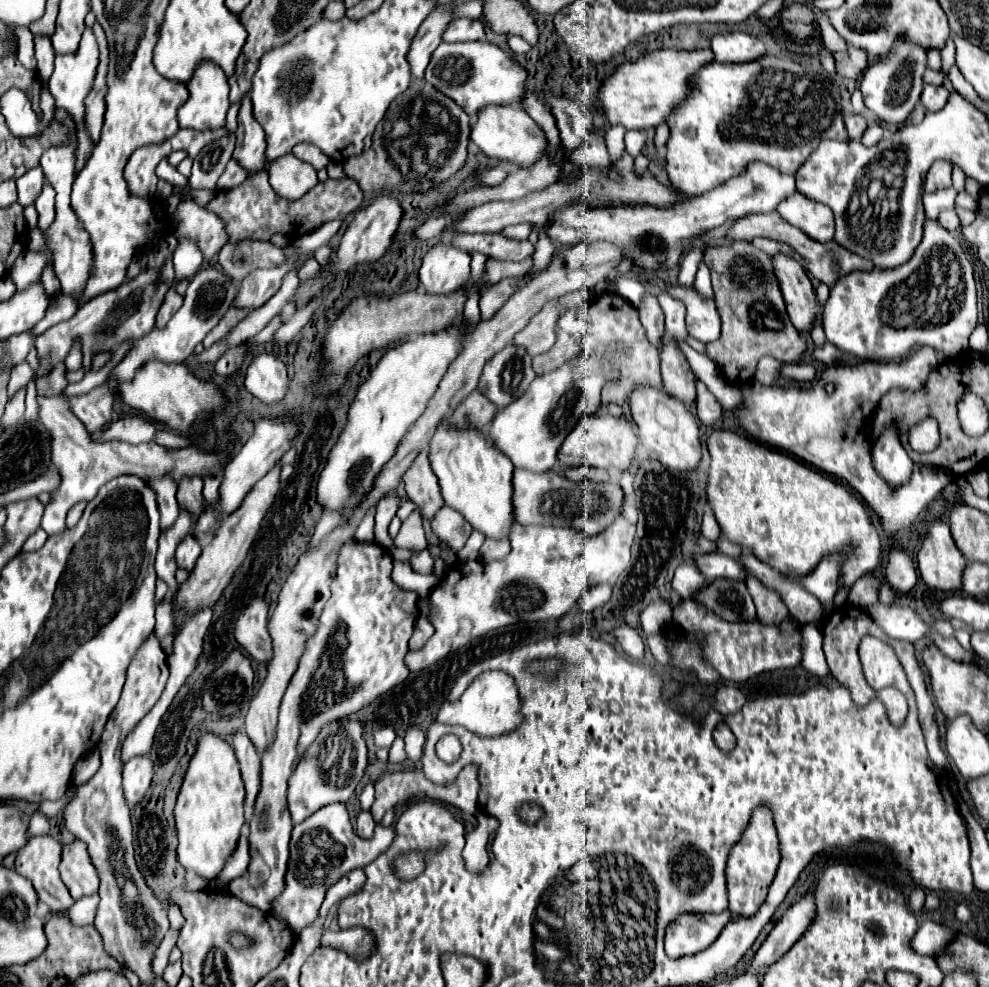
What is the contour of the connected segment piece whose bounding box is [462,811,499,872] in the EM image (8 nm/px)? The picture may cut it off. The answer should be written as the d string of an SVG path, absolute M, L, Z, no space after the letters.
M482 811L477 814L478 826L466 834L466 846L464 846L464 860L470 872L482 872L490 858L488 858L488 838L491 831L496 830L499 826L498 820Z

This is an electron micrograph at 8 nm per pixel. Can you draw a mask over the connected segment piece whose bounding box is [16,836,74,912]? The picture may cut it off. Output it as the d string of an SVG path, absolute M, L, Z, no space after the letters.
M32 836L16 856L16 872L32 882L34 890L38 892L40 902L48 904L48 908L52 912L64 912L74 904L74 900L70 898L70 892L58 872L60 856L62 856L62 844L52 836Z

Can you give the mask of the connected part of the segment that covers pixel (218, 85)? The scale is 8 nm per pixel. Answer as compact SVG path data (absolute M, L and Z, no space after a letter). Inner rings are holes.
M208 62L200 64L188 82L188 90L188 104L184 104L178 112L180 128L192 128L198 132L224 128L230 106L230 86L224 72L220 72L220 66Z

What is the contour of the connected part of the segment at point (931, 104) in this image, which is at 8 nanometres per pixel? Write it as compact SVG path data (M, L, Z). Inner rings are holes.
M926 84L923 86L920 100L922 105L926 106L926 111L936 112L945 106L949 96L950 91L944 85Z

